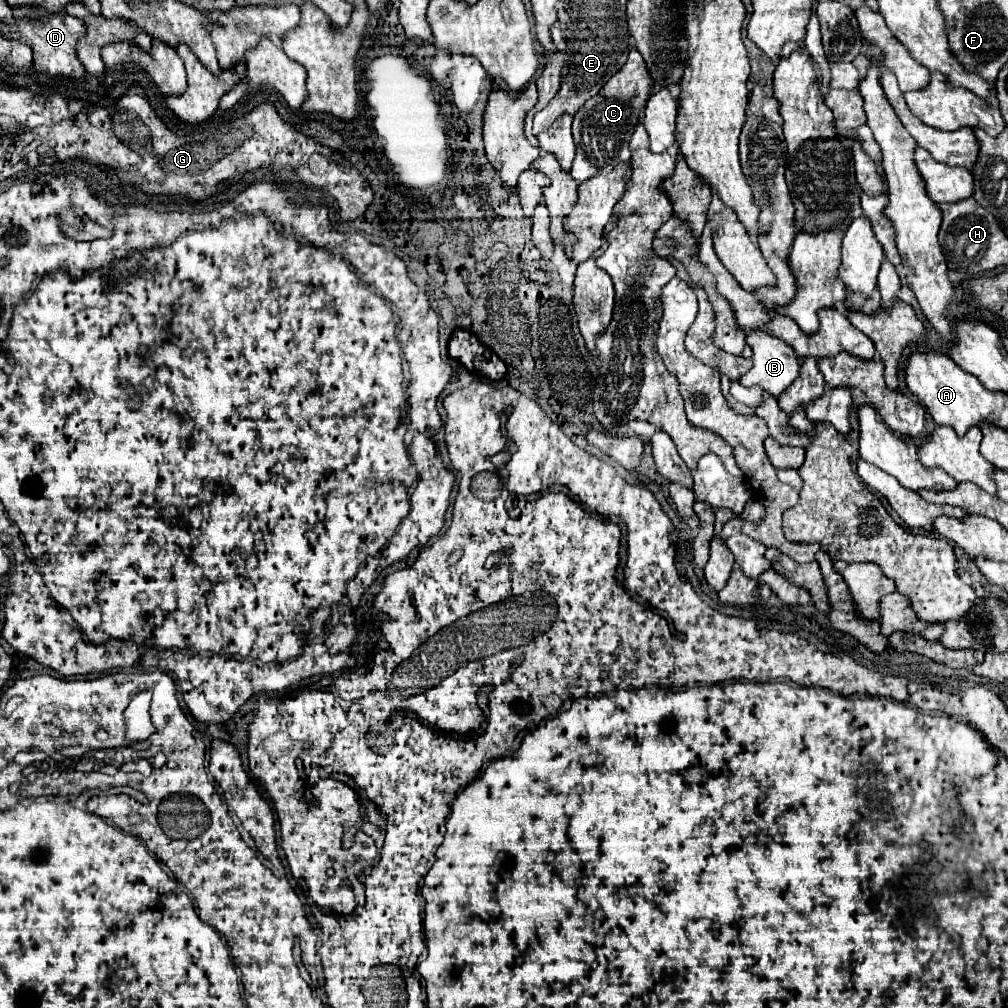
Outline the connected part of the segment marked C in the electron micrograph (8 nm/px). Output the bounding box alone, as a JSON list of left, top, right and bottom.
[570,48,654,182]

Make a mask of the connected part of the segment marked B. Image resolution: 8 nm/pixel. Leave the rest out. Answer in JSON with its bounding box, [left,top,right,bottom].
[742,332,800,400]

